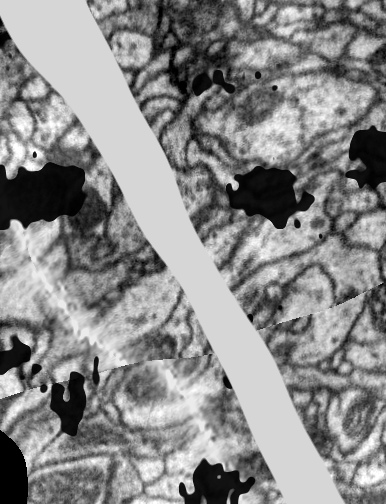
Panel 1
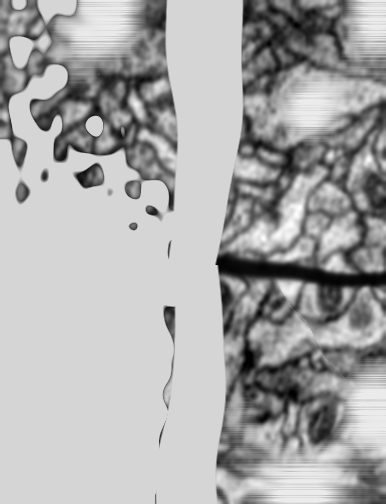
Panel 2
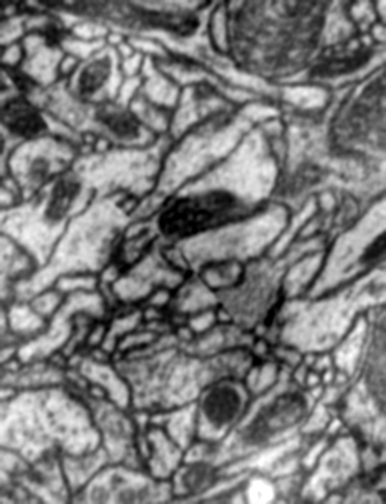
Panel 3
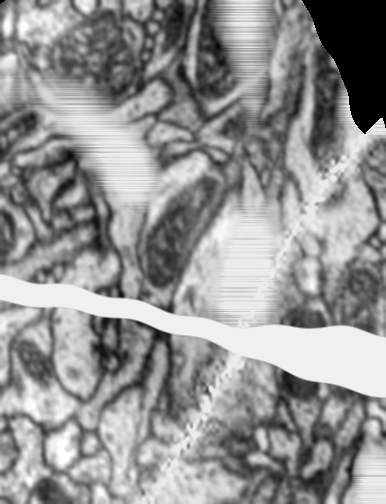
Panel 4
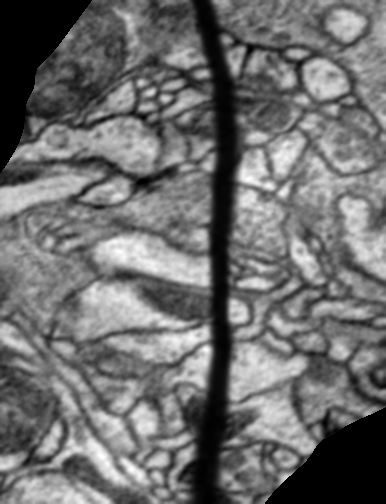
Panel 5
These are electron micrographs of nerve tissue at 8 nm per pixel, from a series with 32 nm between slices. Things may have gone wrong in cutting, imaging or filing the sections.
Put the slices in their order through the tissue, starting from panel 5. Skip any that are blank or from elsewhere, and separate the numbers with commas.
5, 3, 2, 4, 1

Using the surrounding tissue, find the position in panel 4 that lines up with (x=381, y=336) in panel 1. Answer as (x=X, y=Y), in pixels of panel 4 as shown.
(x=21, y=340)

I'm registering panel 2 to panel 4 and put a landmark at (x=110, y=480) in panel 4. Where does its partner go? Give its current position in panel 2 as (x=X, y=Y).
(x=319, y=183)

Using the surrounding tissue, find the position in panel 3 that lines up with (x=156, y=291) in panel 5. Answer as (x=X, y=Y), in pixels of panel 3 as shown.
(x=218, y=210)

